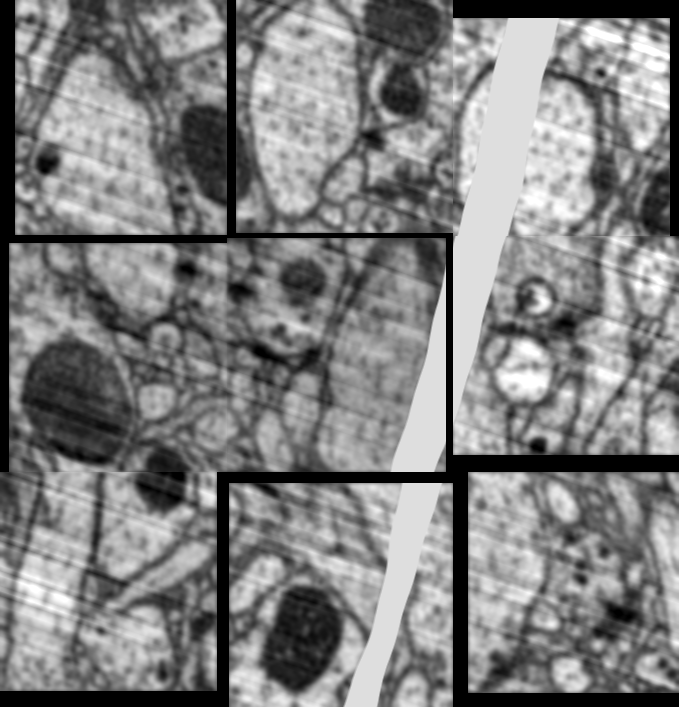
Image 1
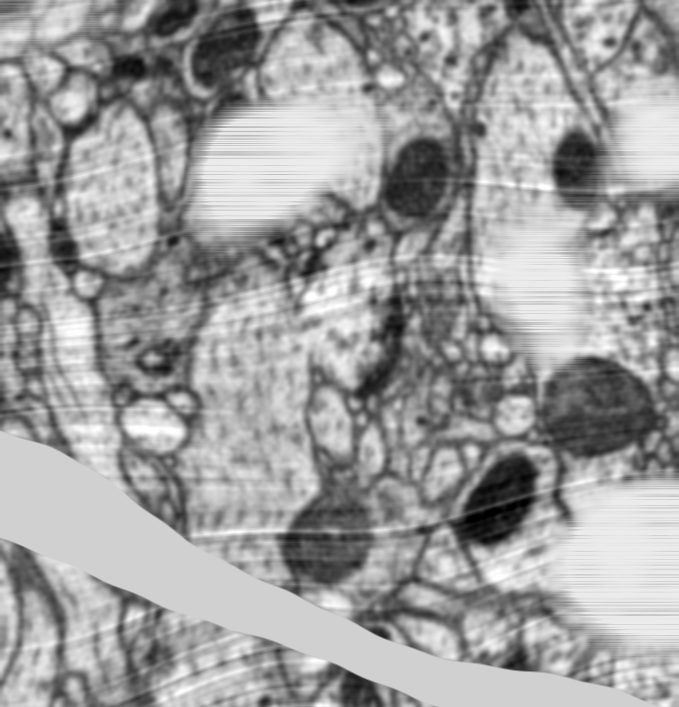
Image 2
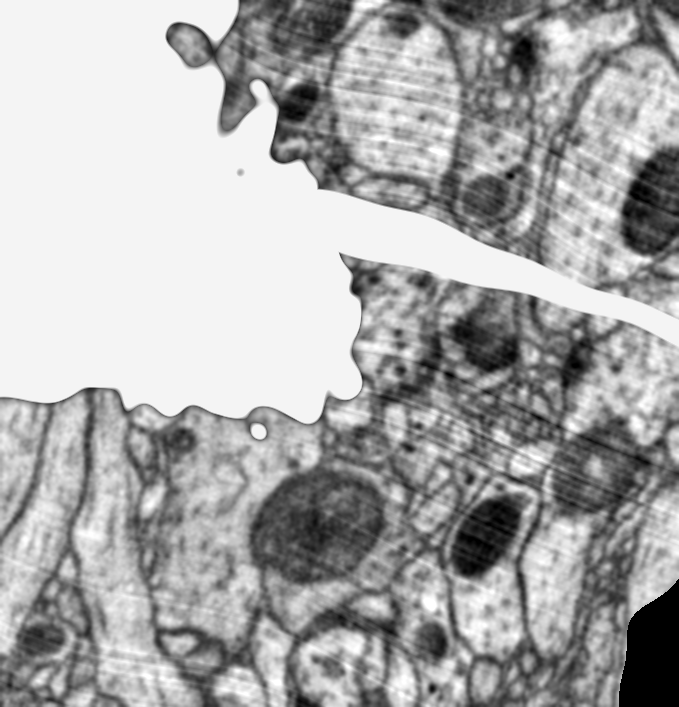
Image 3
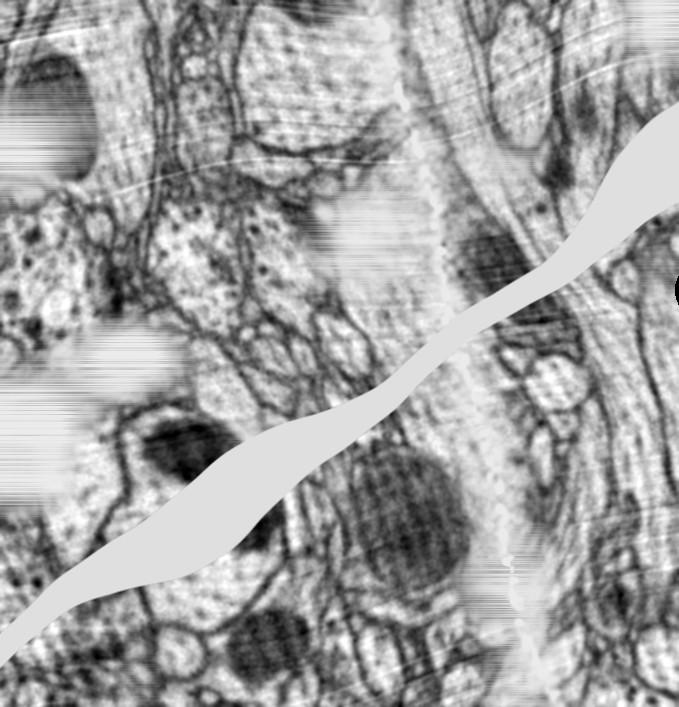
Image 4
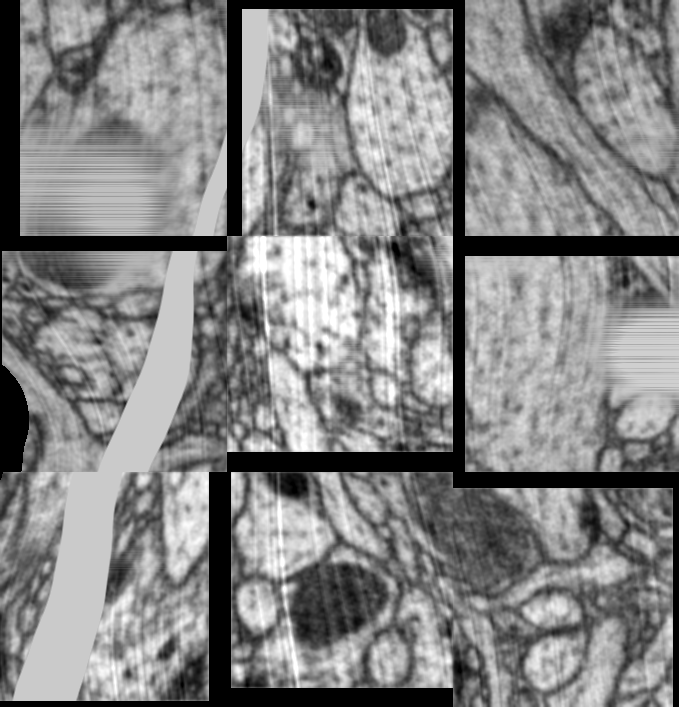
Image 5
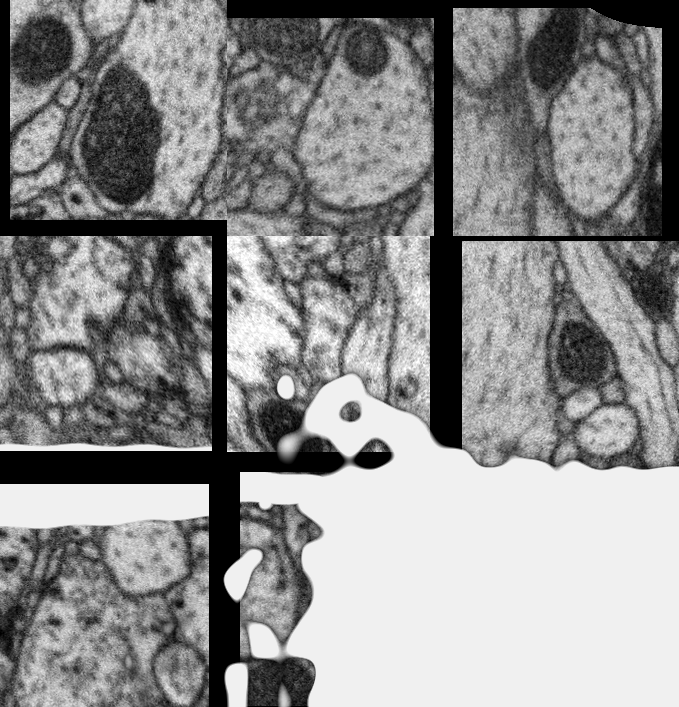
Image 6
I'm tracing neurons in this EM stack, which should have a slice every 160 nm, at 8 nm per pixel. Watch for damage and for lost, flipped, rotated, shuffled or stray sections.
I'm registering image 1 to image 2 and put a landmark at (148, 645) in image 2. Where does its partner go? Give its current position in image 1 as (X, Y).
(545, 513)

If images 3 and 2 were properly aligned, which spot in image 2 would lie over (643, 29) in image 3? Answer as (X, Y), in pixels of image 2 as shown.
(511, 0)

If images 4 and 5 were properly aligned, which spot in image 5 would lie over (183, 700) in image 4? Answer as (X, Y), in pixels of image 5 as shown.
(268, 658)

